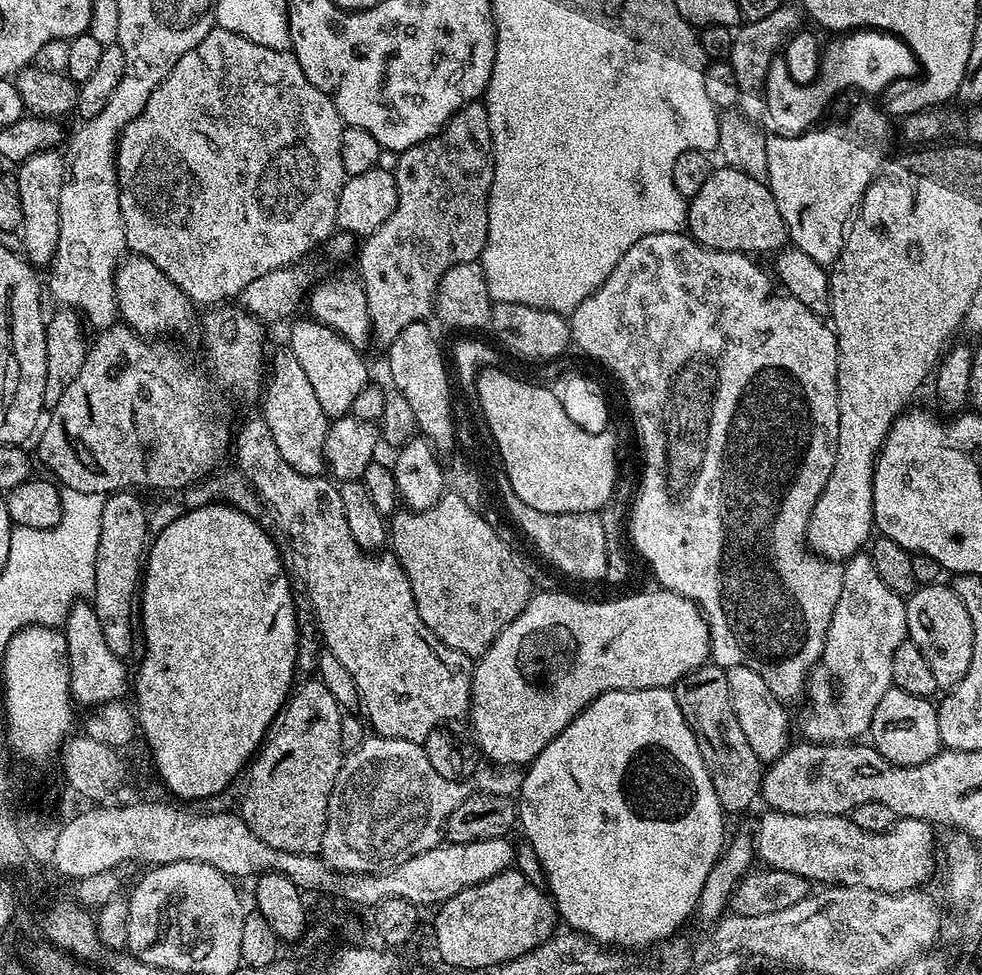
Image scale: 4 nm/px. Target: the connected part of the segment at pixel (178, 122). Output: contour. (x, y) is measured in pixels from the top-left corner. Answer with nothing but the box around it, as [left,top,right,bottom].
[116,26,346,306]

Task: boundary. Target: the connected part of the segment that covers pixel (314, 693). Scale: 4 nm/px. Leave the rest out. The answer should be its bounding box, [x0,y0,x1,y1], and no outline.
[238,678,342,856]

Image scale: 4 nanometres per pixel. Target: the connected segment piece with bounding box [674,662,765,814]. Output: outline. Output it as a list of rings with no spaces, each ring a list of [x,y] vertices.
[[[707,663],[686,674],[674,686],[678,710],[682,710],[682,718],[690,726],[694,738],[698,742],[698,750],[702,754],[702,762],[710,774],[710,782],[714,782],[714,794],[718,794],[718,802],[725,813],[744,812],[760,796],[760,784],[764,780],[765,769],[754,754],[742,726],[738,722],[738,714],[734,714],[734,702],[730,702],[730,686],[726,686],[726,671],[717,664]]]

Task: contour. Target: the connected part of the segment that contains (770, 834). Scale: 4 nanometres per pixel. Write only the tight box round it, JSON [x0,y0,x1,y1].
[754,810,938,892]

